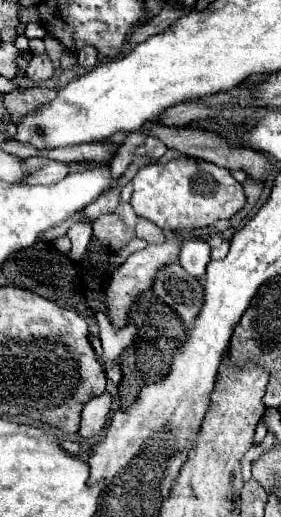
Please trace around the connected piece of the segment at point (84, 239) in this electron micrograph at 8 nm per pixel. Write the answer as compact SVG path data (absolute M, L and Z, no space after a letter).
M76 222L70 230L68 230L68 238L72 240L72 250L70 250L70 258L72 260L82 260L82 256L86 254L86 248L92 240L92 226L84 224L84 222Z

